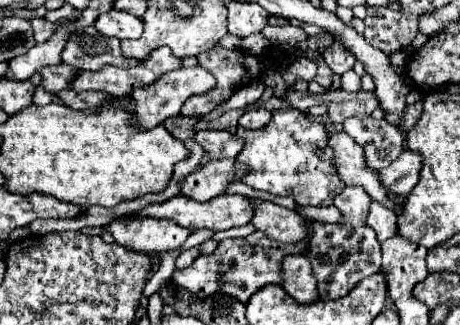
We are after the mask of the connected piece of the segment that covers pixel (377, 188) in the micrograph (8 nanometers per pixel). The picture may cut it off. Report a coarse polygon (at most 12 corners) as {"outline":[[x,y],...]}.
{"outline":[[340,131],[328,137],[338,177],[362,185],[390,209],[378,173],[366,169],[364,151]]}

